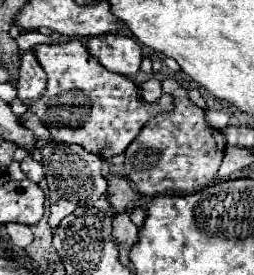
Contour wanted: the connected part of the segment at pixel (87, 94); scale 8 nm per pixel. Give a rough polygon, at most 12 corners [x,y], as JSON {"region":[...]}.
{"region":[[79,40],[33,50],[47,90],[31,100],[53,142],[107,160],[149,118],[131,78]]}

